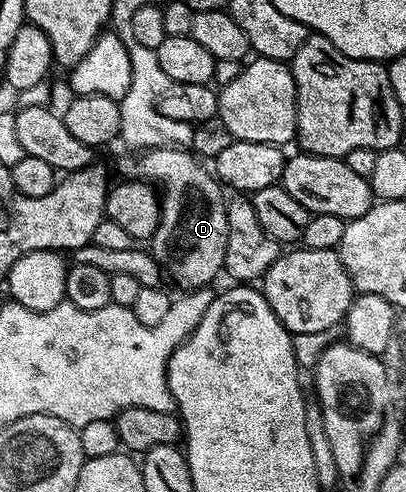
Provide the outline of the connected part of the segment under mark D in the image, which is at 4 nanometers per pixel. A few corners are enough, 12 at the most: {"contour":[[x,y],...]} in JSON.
{"contour":[[188,148],[120,162],[158,184],[150,253],[191,292],[226,260],[228,208],[215,173]]}

